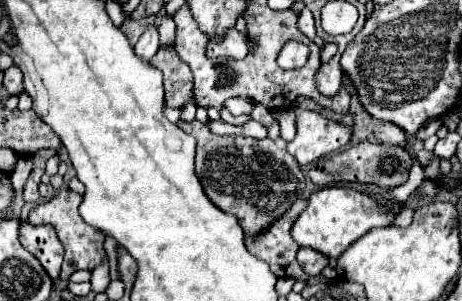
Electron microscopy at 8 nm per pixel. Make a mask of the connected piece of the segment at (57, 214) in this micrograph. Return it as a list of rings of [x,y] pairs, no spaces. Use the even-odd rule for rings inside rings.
[[[63,189],[51,201],[33,207],[31,213],[29,213],[29,223],[31,225],[49,223],[57,231],[57,237],[59,237],[59,241],[61,241],[61,245],[65,249],[65,261],[63,261],[63,269],[61,269],[61,279],[69,279],[69,275],[73,271],[77,271],[77,269],[89,269],[89,271],[93,271],[101,263],[101,259],[105,257],[105,249],[103,249],[105,233],[99,231],[99,229],[95,229],[95,227],[91,227],[91,225],[87,225],[81,219],[81,215],[77,211],[81,199],[83,197],[79,193],[75,193],[71,189]]]

